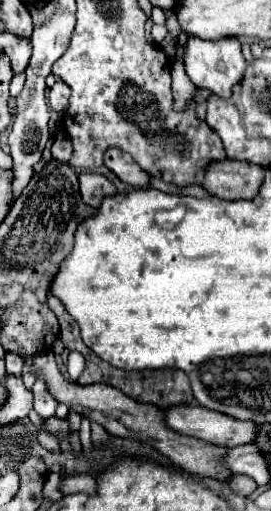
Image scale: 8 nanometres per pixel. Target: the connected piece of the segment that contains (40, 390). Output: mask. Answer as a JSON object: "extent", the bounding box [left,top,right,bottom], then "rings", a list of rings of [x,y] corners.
{"extent":[33,380,57,418],"rings":[[[37,380],[33,386],[33,394],[35,394],[35,412],[43,418],[55,416],[55,408],[57,408],[57,400],[47,392],[47,386]]]}

